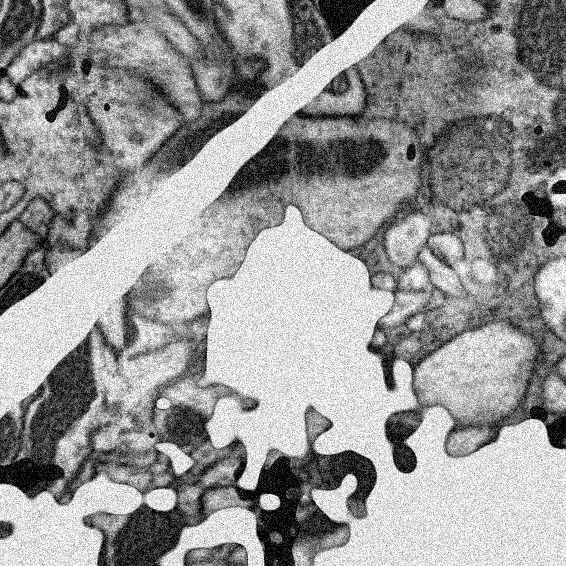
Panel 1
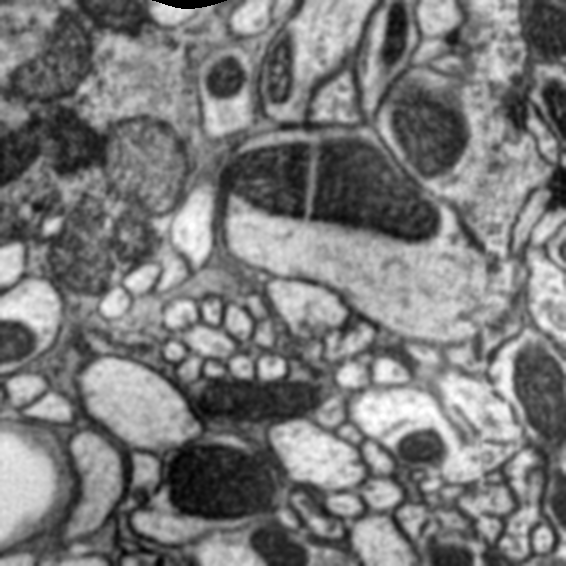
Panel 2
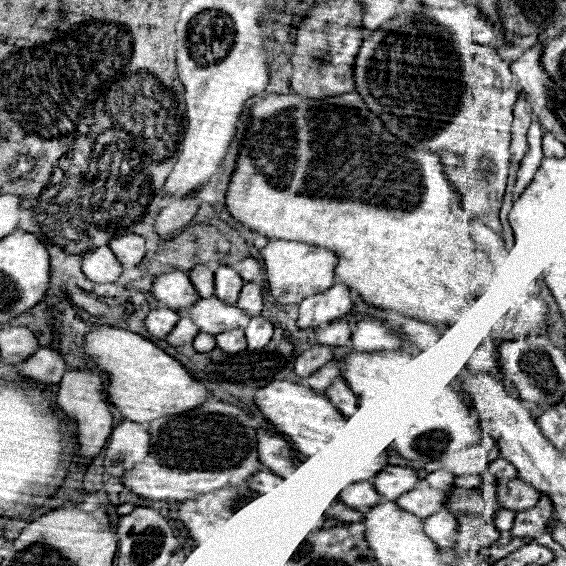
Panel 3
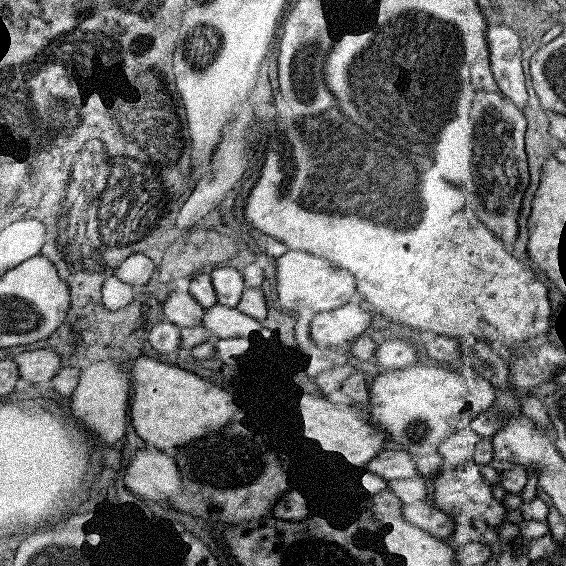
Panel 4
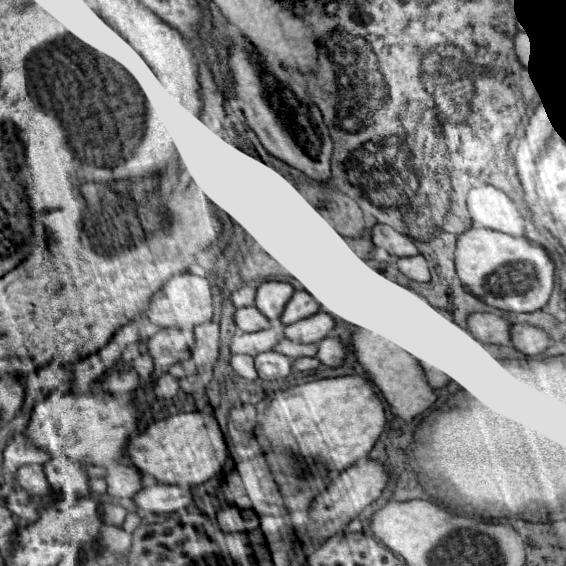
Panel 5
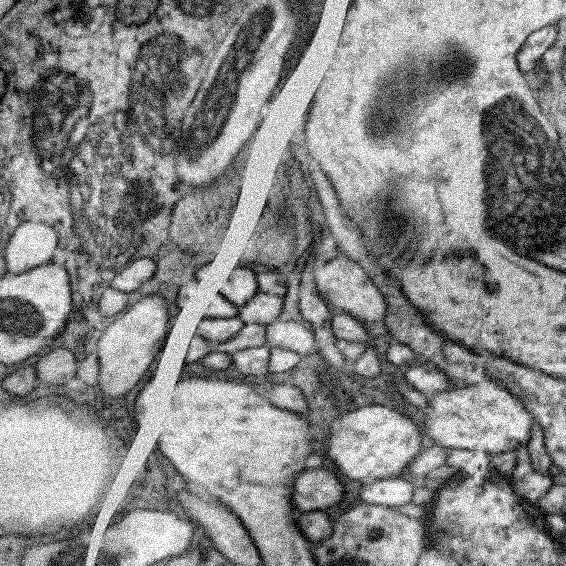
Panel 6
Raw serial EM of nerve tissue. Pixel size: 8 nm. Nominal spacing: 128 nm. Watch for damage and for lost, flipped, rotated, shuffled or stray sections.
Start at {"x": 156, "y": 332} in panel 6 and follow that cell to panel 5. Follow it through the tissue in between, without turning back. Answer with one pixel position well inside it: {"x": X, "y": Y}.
{"x": 397, "y": 376}

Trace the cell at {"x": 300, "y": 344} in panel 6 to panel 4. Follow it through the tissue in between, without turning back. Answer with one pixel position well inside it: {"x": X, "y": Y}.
{"x": 225, "y": 322}

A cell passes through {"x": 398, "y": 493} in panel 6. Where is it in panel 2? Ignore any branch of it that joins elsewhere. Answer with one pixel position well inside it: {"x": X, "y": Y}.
{"x": 343, "y": 505}

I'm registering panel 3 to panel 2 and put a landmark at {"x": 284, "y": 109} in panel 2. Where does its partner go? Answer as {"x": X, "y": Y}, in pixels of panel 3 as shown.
{"x": 269, "y": 72}

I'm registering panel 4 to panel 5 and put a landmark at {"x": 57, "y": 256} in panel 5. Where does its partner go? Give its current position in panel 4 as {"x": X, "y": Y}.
{"x": 453, "y": 235}

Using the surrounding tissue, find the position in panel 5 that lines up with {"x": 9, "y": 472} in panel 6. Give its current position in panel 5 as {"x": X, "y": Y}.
{"x": 514, "y": 457}

